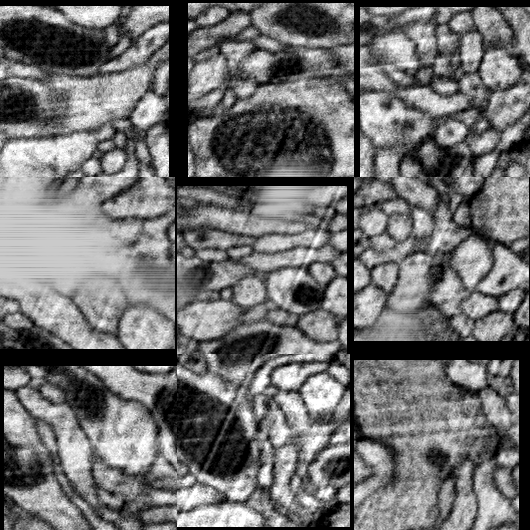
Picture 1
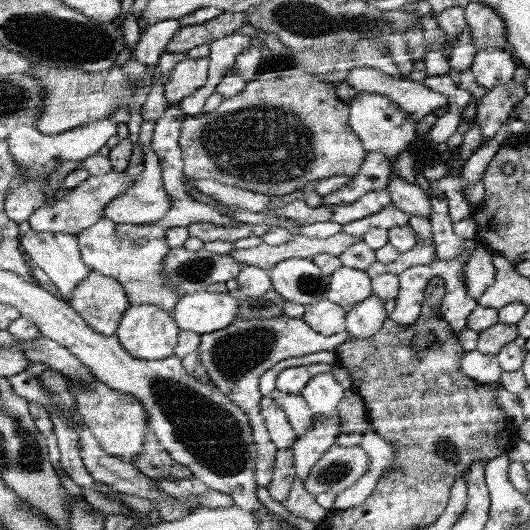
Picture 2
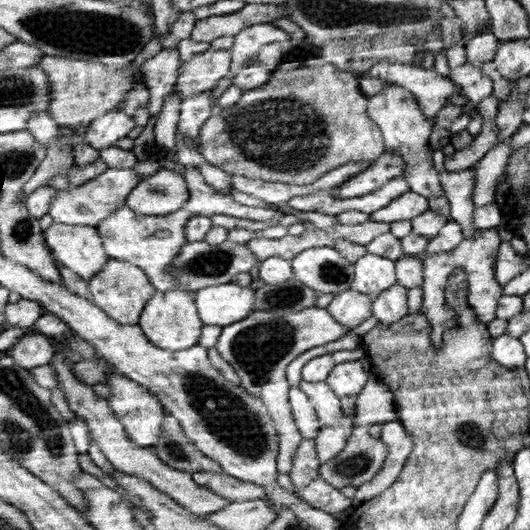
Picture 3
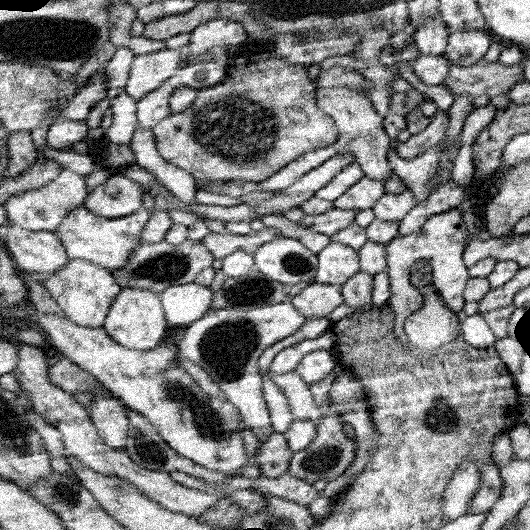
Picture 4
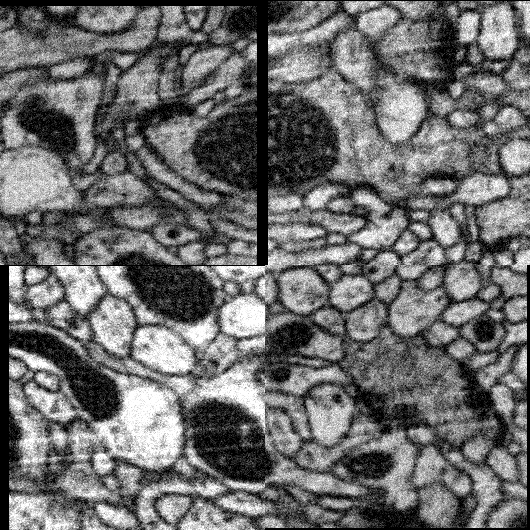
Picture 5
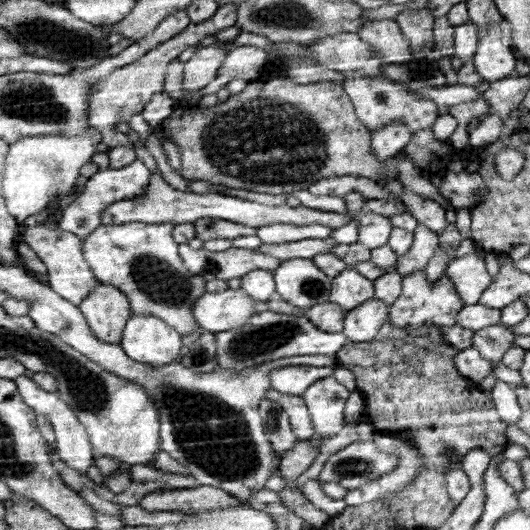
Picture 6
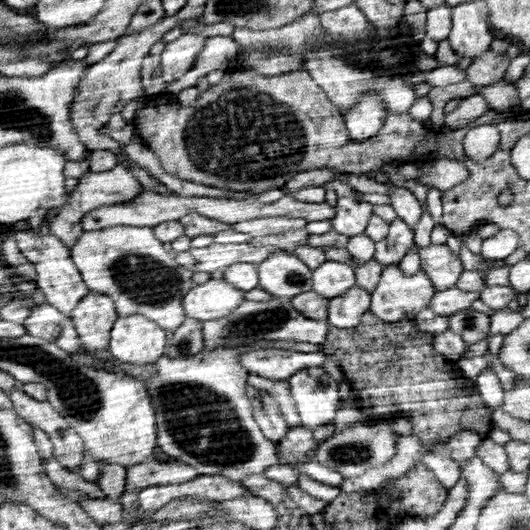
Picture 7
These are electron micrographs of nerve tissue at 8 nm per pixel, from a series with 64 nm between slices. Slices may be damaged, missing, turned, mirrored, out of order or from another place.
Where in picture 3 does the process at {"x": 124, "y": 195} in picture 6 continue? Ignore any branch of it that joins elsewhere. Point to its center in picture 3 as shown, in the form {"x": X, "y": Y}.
{"x": 94, "y": 203}

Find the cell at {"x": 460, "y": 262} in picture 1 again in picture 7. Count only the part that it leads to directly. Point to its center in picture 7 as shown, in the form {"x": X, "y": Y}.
{"x": 443, "y": 267}

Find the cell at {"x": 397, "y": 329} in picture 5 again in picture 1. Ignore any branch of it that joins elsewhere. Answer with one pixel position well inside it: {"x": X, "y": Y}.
{"x": 415, "y": 291}

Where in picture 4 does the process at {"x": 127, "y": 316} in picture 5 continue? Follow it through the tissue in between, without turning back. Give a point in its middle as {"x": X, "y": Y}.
{"x": 85, "y": 291}

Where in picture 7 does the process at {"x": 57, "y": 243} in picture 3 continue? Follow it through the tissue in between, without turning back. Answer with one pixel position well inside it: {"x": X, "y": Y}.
{"x": 64, "y": 285}

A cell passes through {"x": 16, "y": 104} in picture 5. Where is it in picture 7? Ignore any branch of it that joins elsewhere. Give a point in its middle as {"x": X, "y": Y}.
{"x": 5, "y": 111}

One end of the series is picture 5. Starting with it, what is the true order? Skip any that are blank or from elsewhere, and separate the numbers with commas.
5, 7, 6, 1, 2, 3, 4

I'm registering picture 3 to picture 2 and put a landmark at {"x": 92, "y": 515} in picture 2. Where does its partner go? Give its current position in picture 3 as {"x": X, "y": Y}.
{"x": 119, "y": 507}

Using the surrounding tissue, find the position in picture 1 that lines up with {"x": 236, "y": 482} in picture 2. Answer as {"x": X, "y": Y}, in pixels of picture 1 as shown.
{"x": 233, "y": 479}

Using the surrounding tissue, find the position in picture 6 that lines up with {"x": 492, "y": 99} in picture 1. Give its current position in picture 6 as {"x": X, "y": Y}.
{"x": 485, "y": 93}

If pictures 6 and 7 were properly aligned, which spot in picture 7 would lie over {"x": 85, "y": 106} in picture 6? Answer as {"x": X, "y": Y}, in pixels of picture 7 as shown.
{"x": 59, "y": 109}

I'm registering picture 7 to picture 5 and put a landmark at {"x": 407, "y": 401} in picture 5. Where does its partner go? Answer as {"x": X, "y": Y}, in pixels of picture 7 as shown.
{"x": 394, "y": 390}

